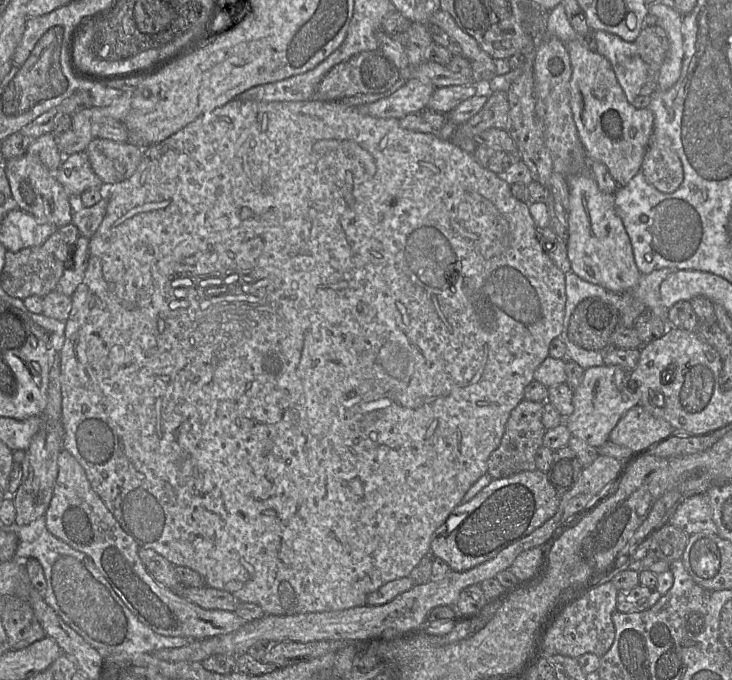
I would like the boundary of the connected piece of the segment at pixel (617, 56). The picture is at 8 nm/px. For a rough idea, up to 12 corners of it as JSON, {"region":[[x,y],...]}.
{"region":[[601,30],[597,52],[633,104],[648,76],[636,45]]}

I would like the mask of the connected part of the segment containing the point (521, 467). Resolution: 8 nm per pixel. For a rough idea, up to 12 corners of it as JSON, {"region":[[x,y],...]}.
{"region":[[523,399],[510,413],[487,474],[536,470],[544,403]]}

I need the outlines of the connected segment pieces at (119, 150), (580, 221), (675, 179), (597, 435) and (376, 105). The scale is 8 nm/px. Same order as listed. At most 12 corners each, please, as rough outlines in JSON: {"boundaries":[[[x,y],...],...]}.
{"boundaries":[[[94,138],[85,152],[106,187],[132,176],[134,144]],[[590,166],[567,179],[567,254],[581,279],[631,292],[668,325],[660,285]],[[653,128],[640,171],[662,193],[684,179],[668,135]],[[602,365],[584,371],[573,391],[571,436],[598,448],[639,405],[630,372]],[[408,79],[390,96],[356,108],[401,119],[425,109],[435,89]]]}

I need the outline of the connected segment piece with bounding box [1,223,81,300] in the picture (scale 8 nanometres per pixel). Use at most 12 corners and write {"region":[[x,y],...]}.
{"region":[[59,227],[42,245],[8,251],[1,286],[10,296],[55,291],[80,232]]}

